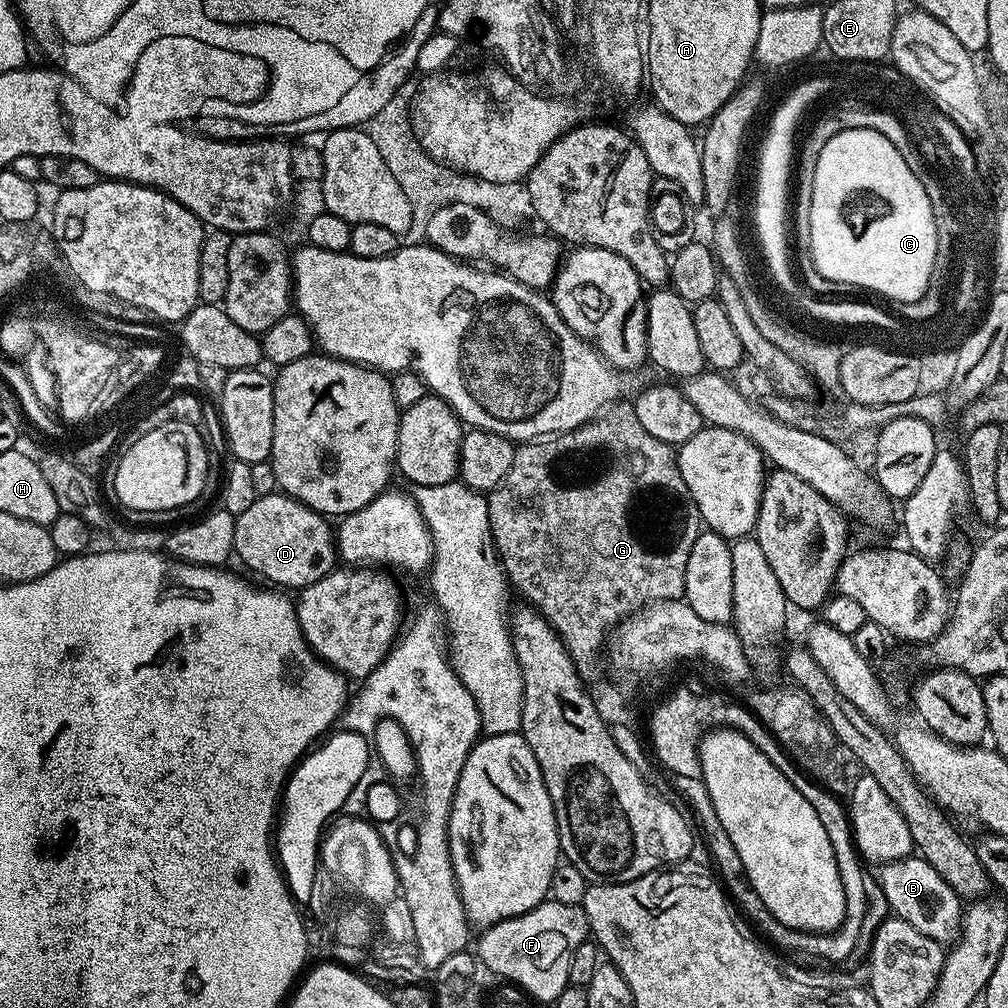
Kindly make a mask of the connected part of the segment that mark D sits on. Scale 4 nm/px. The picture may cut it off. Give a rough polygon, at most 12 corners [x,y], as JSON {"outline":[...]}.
{"outline":[[252,465],[220,488],[232,551],[293,590],[333,571],[333,525],[279,490]]}

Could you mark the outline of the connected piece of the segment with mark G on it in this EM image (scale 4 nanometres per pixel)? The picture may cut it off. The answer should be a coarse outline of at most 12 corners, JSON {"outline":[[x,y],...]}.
{"outline":[[631,403],[524,442],[497,552],[565,648],[683,597],[698,528]]}

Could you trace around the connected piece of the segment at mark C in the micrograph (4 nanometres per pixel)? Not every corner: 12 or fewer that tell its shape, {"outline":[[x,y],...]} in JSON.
{"outline":[[882,134],[815,154],[817,274],[914,303],[935,268],[930,200]]}

